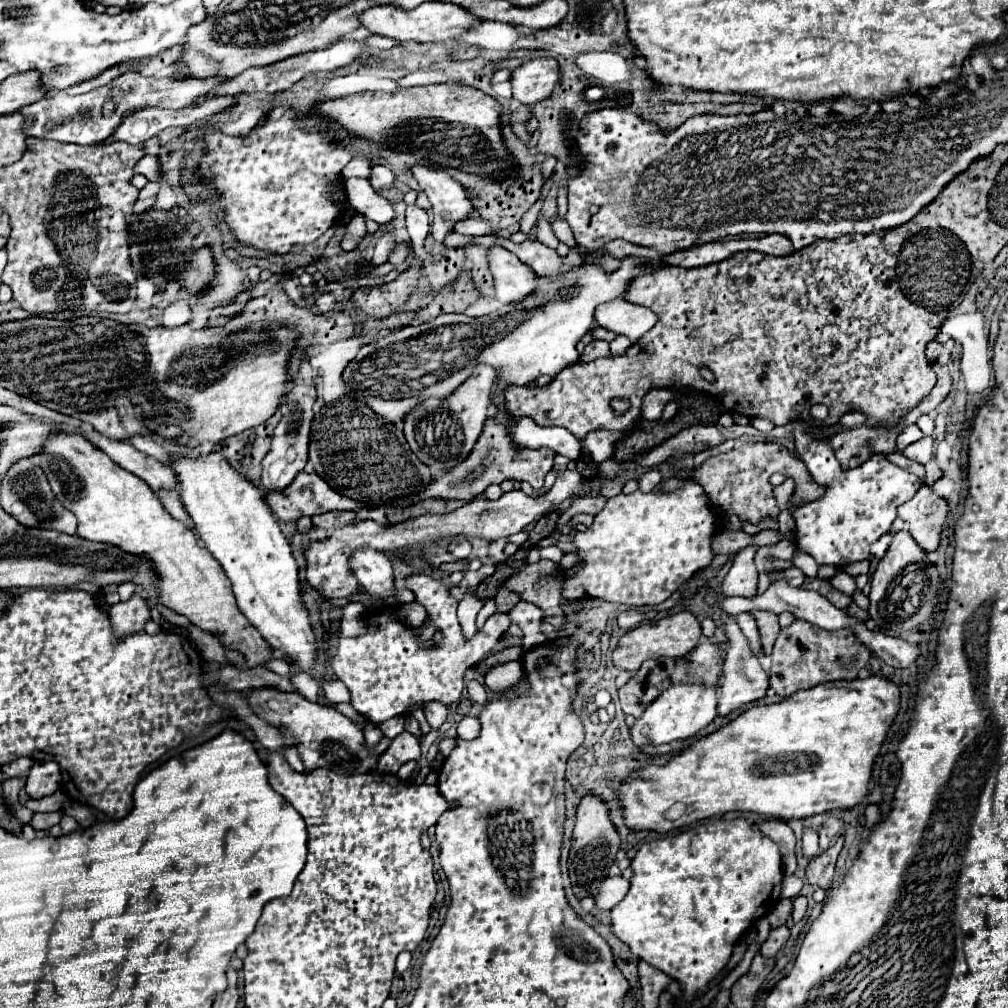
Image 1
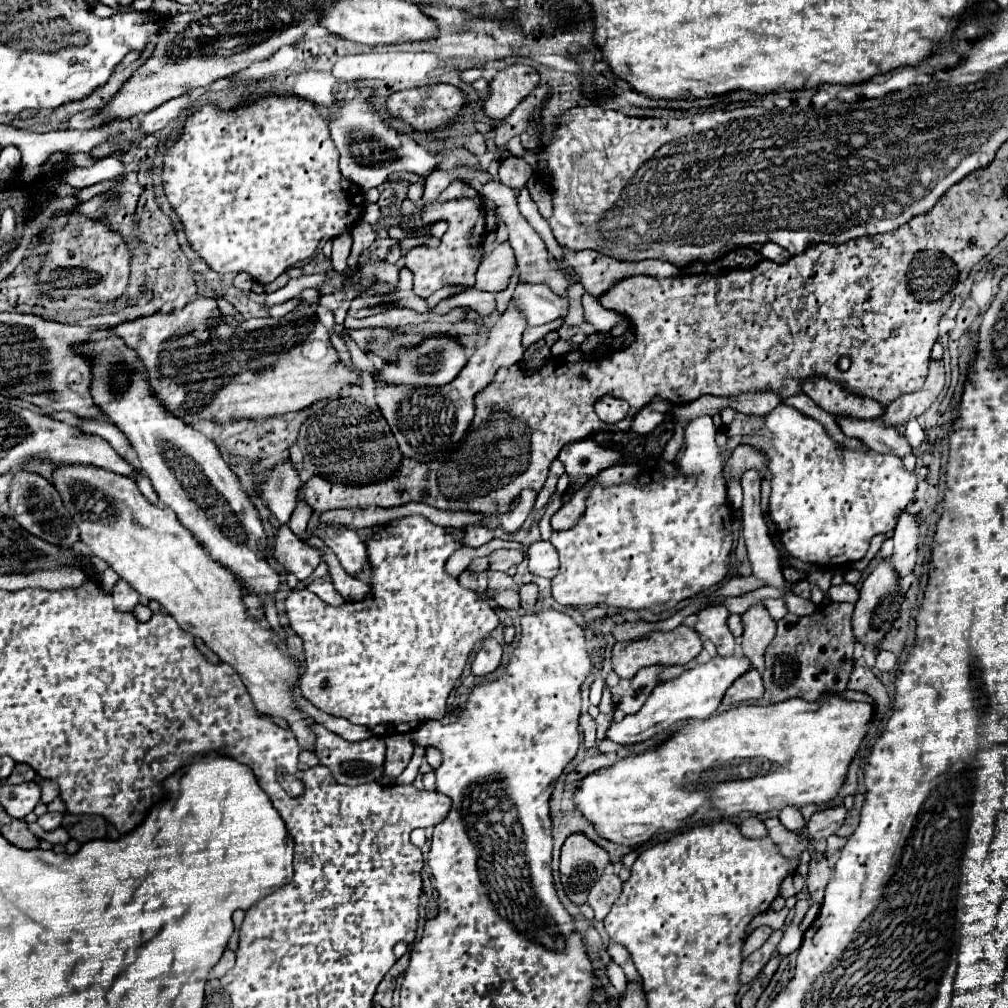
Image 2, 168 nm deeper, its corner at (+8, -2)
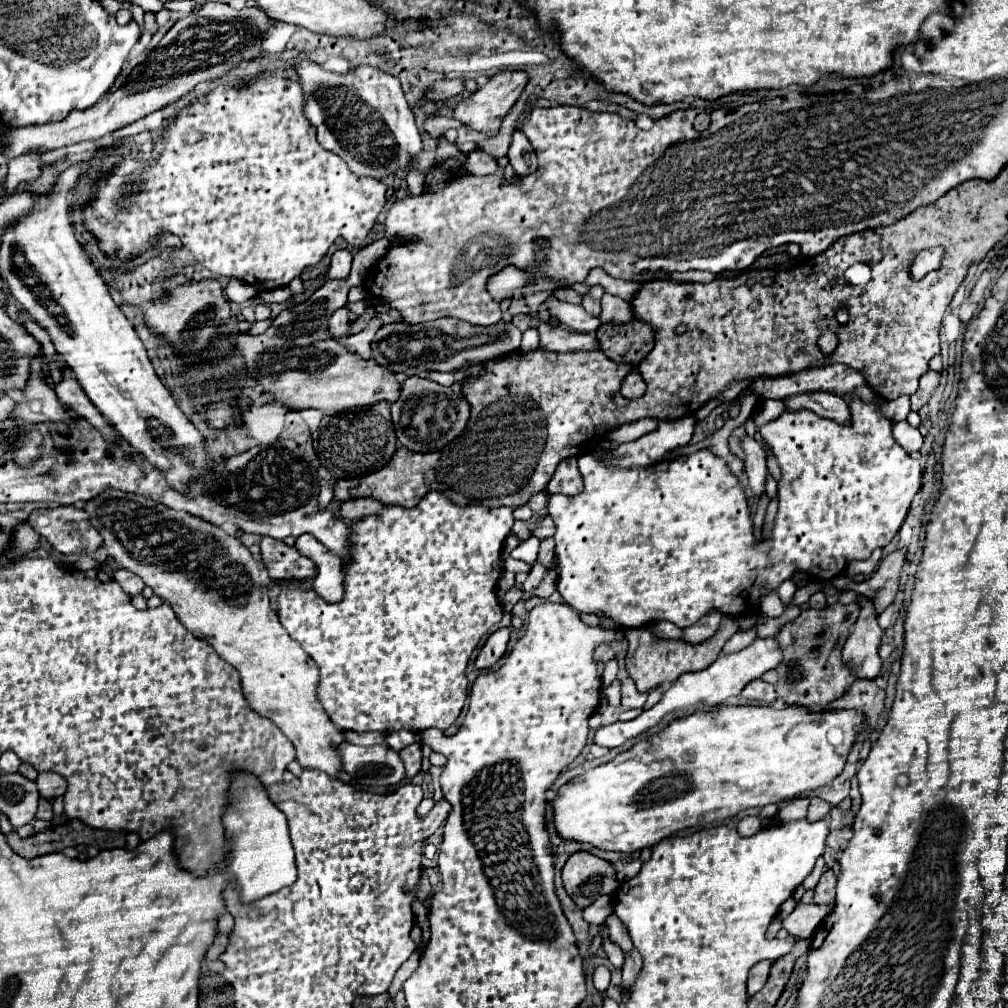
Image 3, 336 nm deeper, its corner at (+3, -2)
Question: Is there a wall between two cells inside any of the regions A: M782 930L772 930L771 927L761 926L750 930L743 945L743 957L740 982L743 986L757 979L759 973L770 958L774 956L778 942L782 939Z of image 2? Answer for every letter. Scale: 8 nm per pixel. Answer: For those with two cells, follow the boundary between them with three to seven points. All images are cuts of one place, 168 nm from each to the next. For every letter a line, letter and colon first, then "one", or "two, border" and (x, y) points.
A: two, border (773, 930), (759, 947), (744, 958)

